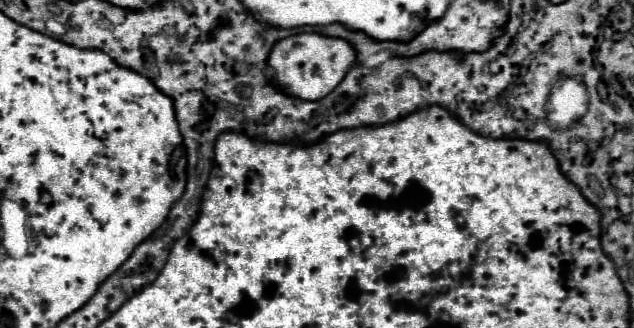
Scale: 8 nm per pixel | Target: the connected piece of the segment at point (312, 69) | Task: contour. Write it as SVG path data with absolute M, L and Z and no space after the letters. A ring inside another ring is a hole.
M316 32L296 34L280 40L276 48L272 48L272 56L268 58L270 68L274 68L272 80L284 88L284 92L292 92L292 96L304 100L320 100L328 92L332 92L340 80L344 80L346 72L354 66L356 50L350 42L342 38L330 38Z

